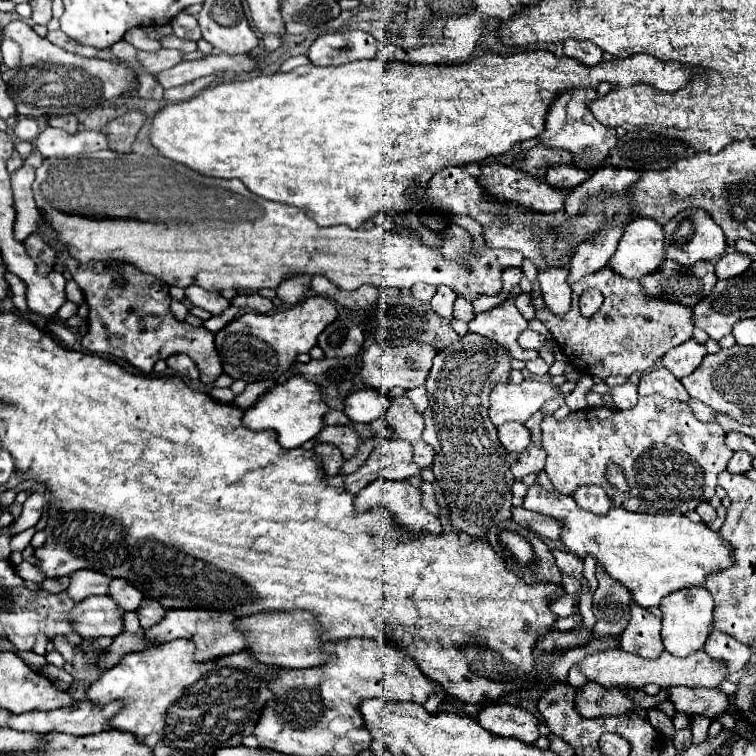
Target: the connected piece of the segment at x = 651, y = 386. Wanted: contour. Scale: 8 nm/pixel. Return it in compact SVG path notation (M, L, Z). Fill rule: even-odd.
M658 367L654 371L648 371L642 375L642 381L638 383L638 393L640 395L652 395L658 393L668 399L680 399L686 401L690 395L682 387L680 379L676 379L666 367Z

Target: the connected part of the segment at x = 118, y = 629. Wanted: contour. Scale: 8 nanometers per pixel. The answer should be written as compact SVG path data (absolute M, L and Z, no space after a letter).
M110 595L88 597L70 613L70 623L82 639L116 637L124 631L124 609Z

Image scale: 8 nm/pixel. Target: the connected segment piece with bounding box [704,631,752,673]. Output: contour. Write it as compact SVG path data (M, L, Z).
M712 631L706 645L704 645L704 651L714 657L714 659L724 659L728 661L728 669L730 673L736 673L740 671L746 661L750 659L752 651L748 645L732 639L730 635L724 635L722 631Z

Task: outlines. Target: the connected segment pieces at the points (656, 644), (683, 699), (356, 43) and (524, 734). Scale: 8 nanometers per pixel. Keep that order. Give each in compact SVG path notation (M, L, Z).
M632 601L630 623L624 629L620 647L628 653L654 659L664 651L662 639L660 639L660 627L662 627L660 619L656 619L648 609Z
M670 687L668 699L676 707L676 711L686 713L686 715L704 715L710 719L720 717L722 713L728 711L730 699L724 691L718 687L708 689L708 687Z
M346 29L318 37L308 51L308 59L316 67L346 65L360 59L374 59L378 49L380 43L370 33Z
M506 703L484 707L478 715L478 723L494 735L516 737L528 745L536 743L536 739L540 737L540 719L522 707Z

